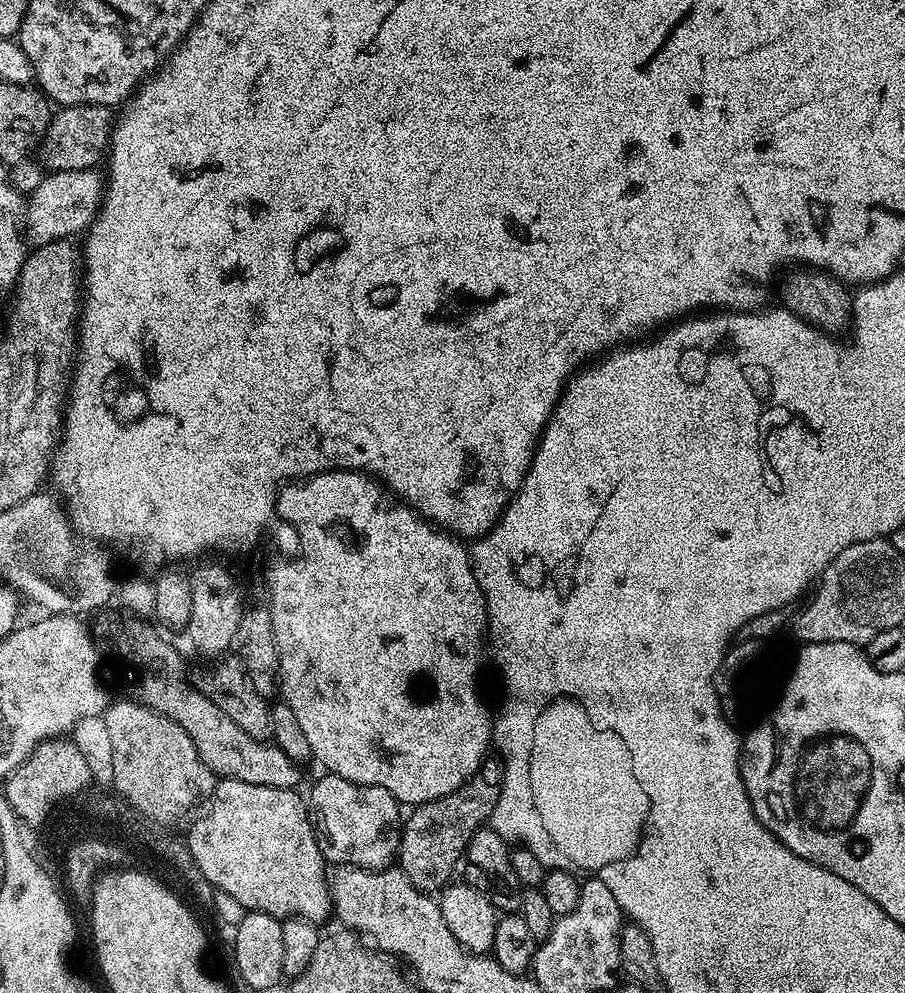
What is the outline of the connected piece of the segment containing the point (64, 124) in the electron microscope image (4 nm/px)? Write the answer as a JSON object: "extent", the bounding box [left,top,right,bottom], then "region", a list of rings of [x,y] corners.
{"extent":[38,104,114,172],"region":[[[69,104],[61,107],[53,115],[44,132],[38,149],[43,167],[51,172],[87,172],[97,167],[96,163],[105,159],[112,138],[114,112],[97,104]]]}

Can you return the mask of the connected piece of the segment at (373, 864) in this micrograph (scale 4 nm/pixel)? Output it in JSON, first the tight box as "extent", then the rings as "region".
{"extent":[306,774,402,870],"region":[[[324,774],[321,777],[313,786],[312,793],[307,793],[306,803],[308,814],[312,817],[312,828],[316,831],[318,850],[324,855],[325,861],[332,866],[349,868],[379,870],[389,867],[397,859],[402,831],[402,808],[392,797],[390,790],[369,784],[355,784],[346,778],[338,778],[331,774]]]}

